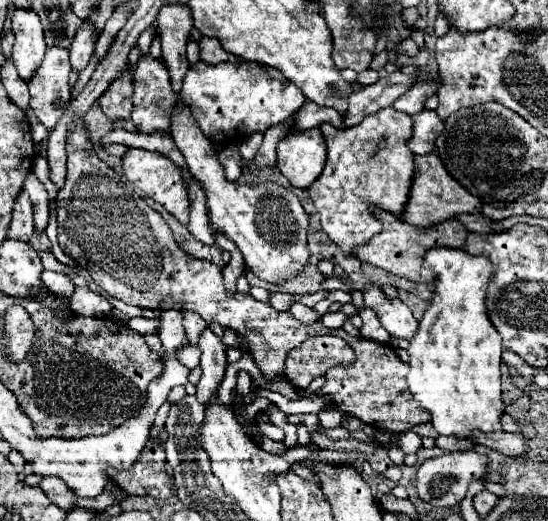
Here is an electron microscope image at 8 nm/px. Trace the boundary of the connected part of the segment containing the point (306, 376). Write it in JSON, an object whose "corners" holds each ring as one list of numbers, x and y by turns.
{"corners":[[336,335,312,337,290,351,286,359,286,377,300,389,306,389,316,377,326,375,330,367,354,363,354,351]]}

